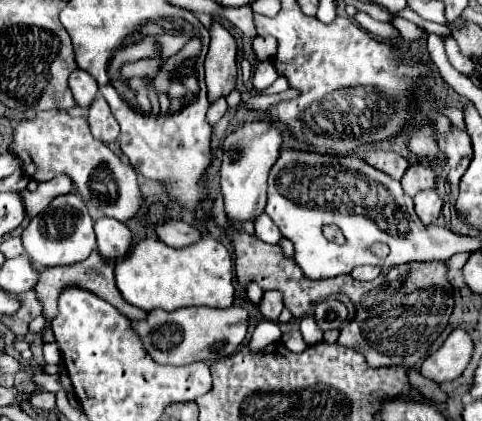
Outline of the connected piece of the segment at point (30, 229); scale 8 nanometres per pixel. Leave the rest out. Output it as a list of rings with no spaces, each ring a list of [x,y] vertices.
[[[73,192],[55,198],[47,212],[41,212],[29,222],[21,238],[29,258],[41,266],[67,266],[73,262],[81,262],[97,248],[93,220],[81,196]]]

